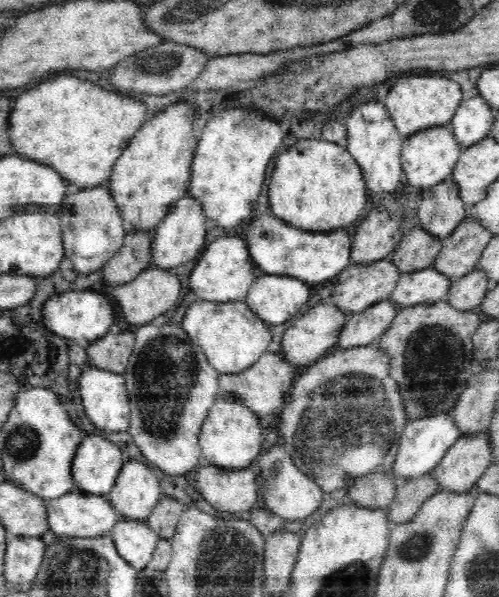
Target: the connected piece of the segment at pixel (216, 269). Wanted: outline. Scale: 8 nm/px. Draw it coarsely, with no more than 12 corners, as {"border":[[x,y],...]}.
{"border":[[217,238],[197,257],[197,300],[243,301],[263,272],[245,240]]}

